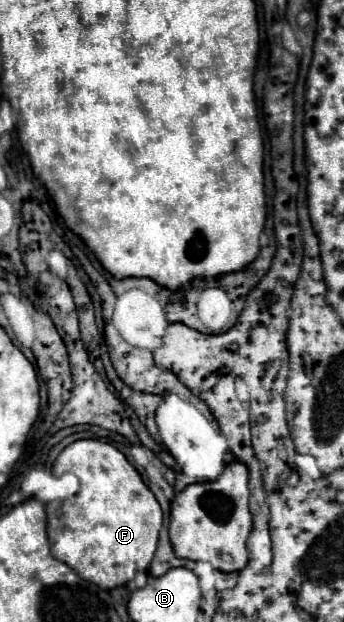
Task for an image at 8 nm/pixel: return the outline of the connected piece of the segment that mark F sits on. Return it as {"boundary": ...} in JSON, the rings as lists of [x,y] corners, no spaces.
{"boundary":[[[81,439],[67,445],[53,463],[53,475],[63,473],[77,475],[81,487],[73,497],[47,505],[53,557],[101,589],[127,585],[137,571],[147,571],[157,549],[163,515],[137,469],[113,445]]]}

